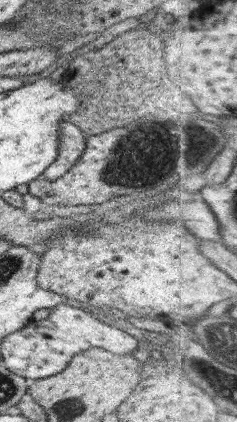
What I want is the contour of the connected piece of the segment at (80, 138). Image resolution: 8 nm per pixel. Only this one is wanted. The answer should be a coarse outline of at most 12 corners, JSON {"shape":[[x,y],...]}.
{"shape":[[60,120],[57,154],[42,173],[62,176],[85,150],[76,124]]}

